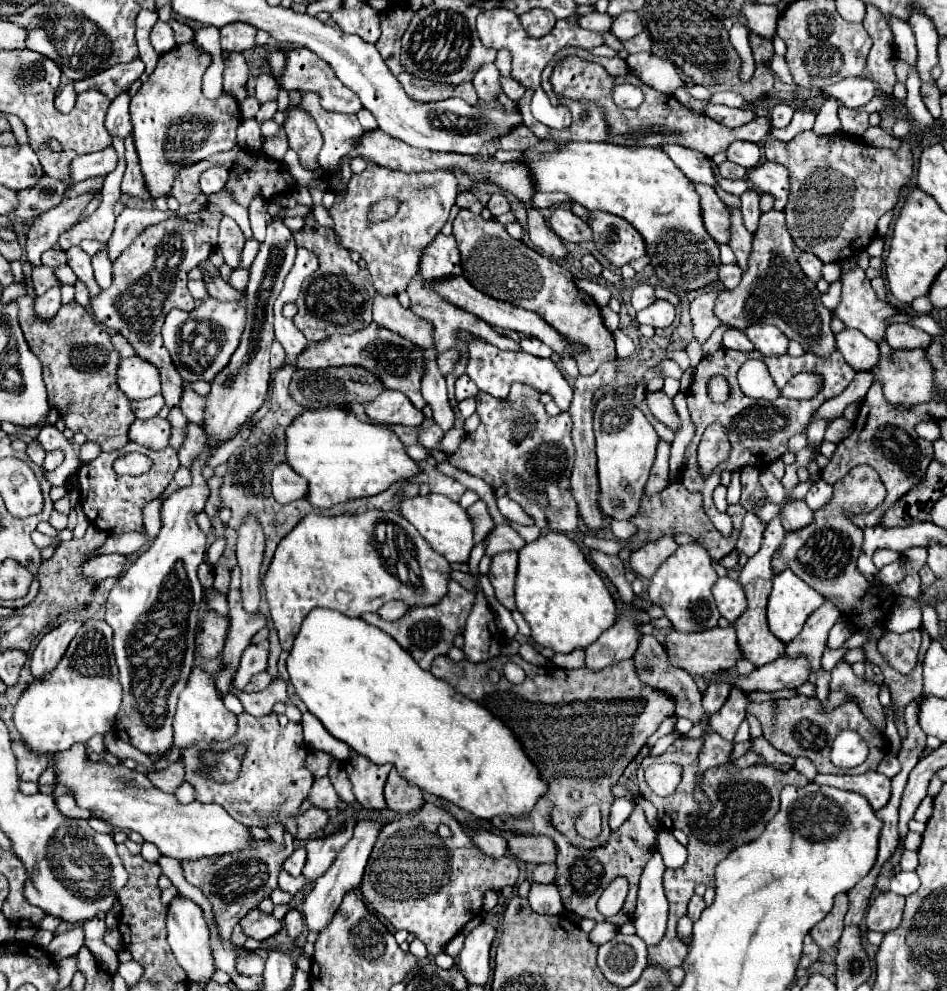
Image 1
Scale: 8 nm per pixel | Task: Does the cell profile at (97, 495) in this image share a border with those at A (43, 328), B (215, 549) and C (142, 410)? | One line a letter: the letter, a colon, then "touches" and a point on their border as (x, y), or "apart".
A: touches (120, 447)
B: apart
C: apart

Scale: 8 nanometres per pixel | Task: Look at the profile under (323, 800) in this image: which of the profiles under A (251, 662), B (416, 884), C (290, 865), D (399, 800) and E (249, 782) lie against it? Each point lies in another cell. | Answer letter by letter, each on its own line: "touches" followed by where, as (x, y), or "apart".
A: apart
B: apart
C: apart
D: apart
E: touches (304, 799)

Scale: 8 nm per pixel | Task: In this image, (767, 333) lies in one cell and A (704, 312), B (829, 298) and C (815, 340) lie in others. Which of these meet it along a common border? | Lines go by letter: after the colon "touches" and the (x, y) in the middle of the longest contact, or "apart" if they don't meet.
A: apart
B: apart
C: touches (771, 325)

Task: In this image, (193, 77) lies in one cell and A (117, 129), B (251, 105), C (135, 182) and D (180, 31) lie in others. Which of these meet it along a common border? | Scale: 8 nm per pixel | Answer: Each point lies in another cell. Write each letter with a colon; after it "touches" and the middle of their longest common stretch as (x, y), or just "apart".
A: touches (130, 115)
B: touches (239, 110)
C: touches (140, 167)
D: touches (184, 43)

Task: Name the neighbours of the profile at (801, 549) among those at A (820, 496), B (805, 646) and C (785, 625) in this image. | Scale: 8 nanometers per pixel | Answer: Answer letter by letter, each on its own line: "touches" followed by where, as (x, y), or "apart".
A: touches (827, 502)
B: touches (835, 604)
C: touches (803, 581)

